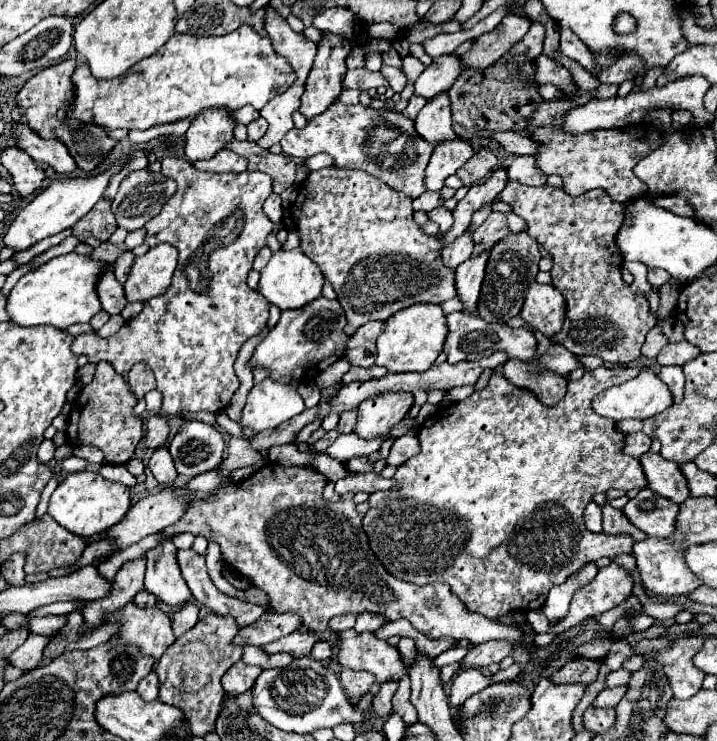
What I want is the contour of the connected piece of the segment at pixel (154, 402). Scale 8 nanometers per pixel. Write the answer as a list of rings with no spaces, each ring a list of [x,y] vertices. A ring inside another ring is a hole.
[[[157,390],[150,391],[145,395],[146,411],[159,413],[162,404],[162,395]]]

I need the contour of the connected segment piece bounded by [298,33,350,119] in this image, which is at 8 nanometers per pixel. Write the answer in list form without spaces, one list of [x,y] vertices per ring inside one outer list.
[[[326,33],[318,43],[318,53],[306,79],[306,91],[298,109],[306,119],[324,113],[338,99],[342,91],[340,81],[346,73],[344,59],[348,53],[350,45],[340,35]]]

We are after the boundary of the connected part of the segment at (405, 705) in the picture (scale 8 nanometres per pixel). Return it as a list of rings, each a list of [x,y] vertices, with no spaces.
[[[404,677],[398,683],[398,691],[392,697],[392,707],[394,707],[394,713],[398,713],[406,725],[414,725],[418,721],[416,707],[410,703],[410,679],[408,677]]]

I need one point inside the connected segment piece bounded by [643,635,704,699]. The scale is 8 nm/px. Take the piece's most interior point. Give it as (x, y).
(686, 679)

